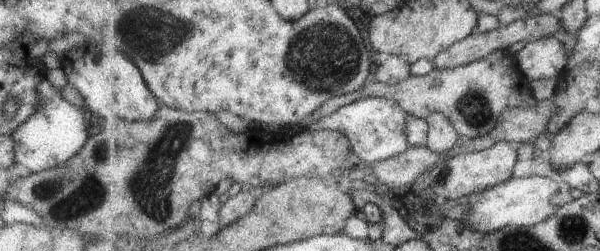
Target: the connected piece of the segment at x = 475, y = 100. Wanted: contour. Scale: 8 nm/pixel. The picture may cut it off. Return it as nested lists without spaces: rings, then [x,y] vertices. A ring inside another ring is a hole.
[[[497,50],[483,59],[454,70],[437,70],[427,77],[409,76],[397,85],[373,81],[350,94],[340,95],[325,102],[325,105],[306,117],[300,124],[311,128],[312,124],[324,117],[329,117],[341,106],[365,99],[381,98],[401,106],[405,113],[426,120],[433,112],[441,112],[448,117],[456,127],[462,139],[474,140],[479,135],[492,131],[500,124],[501,117],[509,109],[535,107],[537,93],[533,93],[533,81],[521,70],[514,60],[514,55],[508,50]]]

